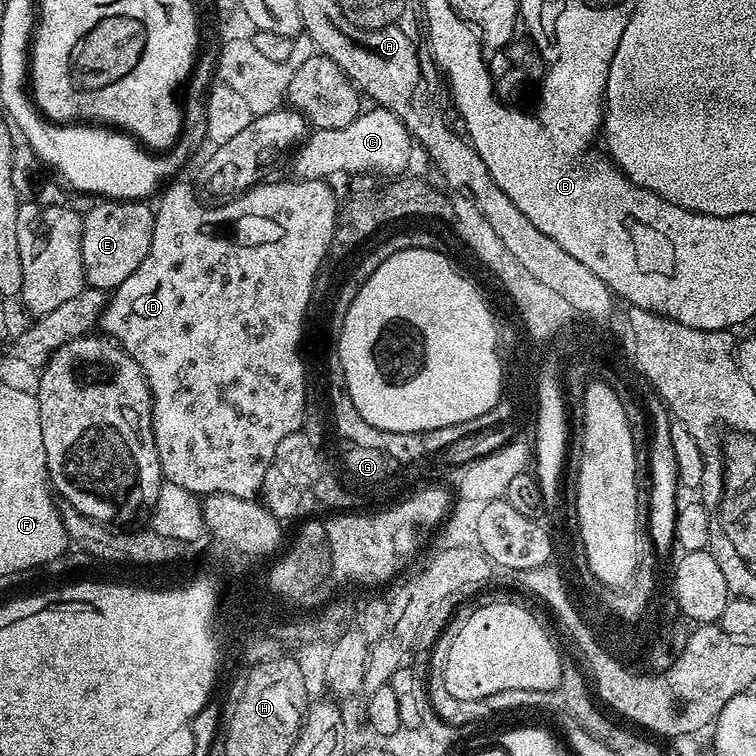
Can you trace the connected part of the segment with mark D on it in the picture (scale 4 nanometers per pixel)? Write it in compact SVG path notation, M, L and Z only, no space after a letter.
M291 179L257 183L255 188L248 189L241 196L211 206L202 203L191 183L169 183L159 193L160 205L154 208L154 238L146 258L142 258L138 270L134 270L134 274L130 274L130 278L126 278L126 282L119 284L107 297L104 315L98 323L111 339L128 351L130 358L134 358L148 383L152 395L152 433L165 481L182 486L182 490L190 490L200 498L214 494L234 494L247 500L259 497L262 478L266 478L266 470L276 458L277 441L300 423L301 371L294 351L312 274L328 243L329 232L334 230L332 206L336 192L328 189L324 180Z

